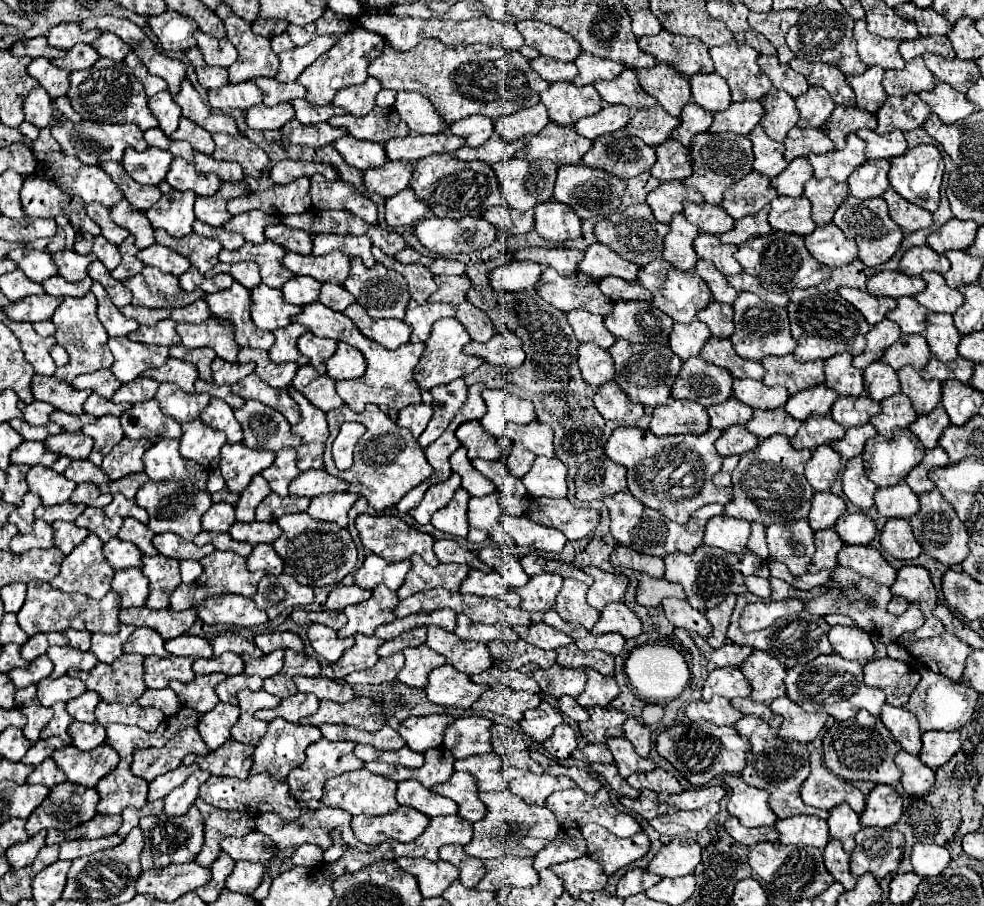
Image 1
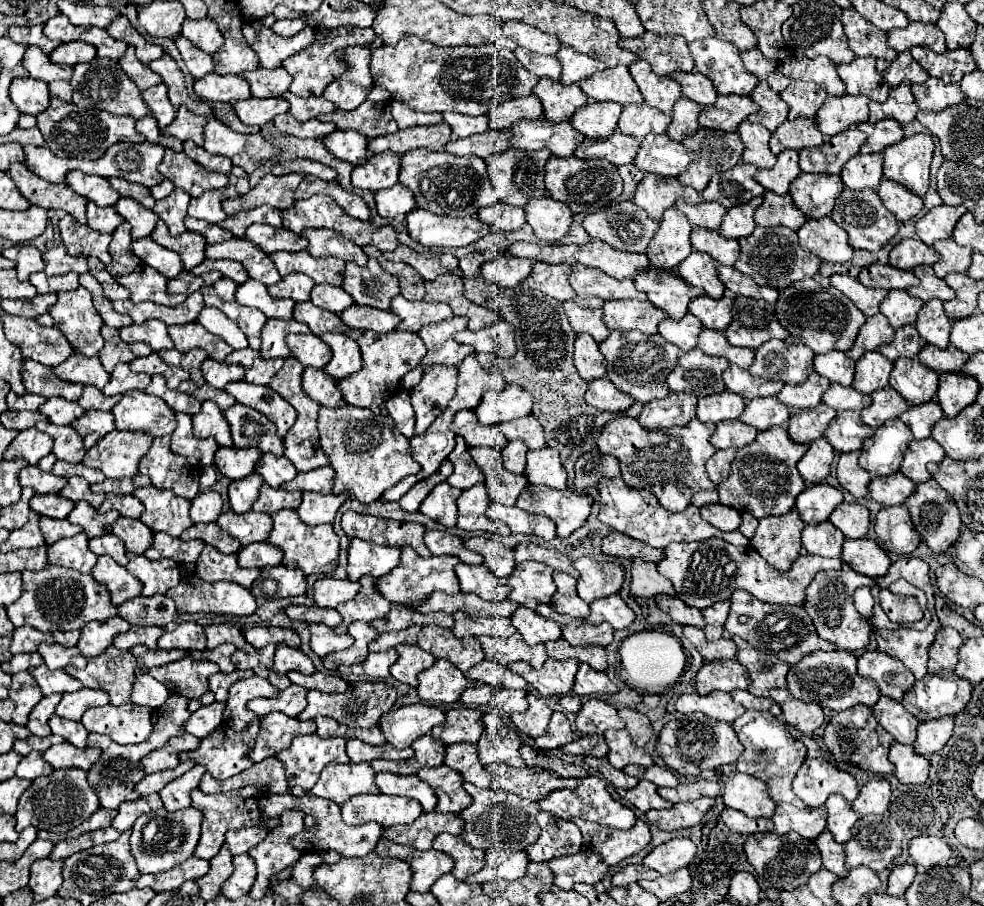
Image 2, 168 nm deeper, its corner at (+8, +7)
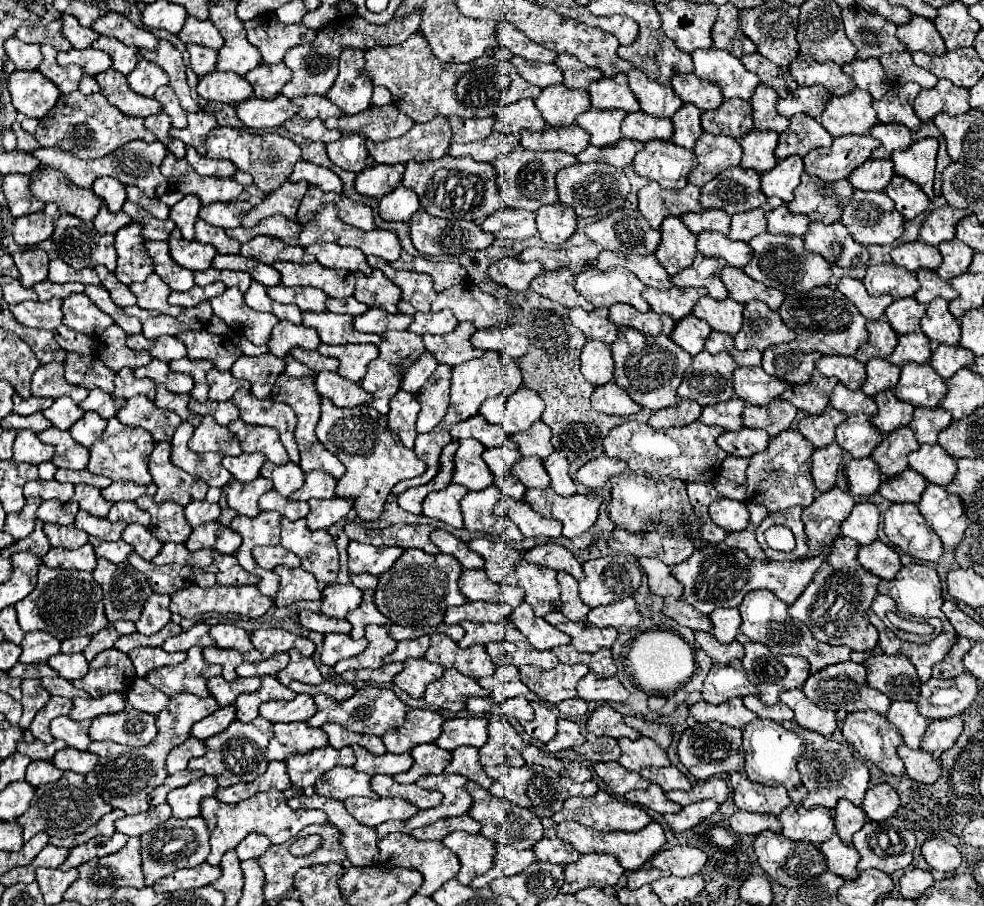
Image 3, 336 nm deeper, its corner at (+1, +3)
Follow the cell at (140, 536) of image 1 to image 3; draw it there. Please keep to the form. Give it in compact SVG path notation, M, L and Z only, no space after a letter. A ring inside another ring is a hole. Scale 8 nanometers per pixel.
M128 525L122 533L122 539L134 547L134 551L146 559L146 561L152 561L152 557L160 551L162 547L162 541L158 541L148 527L142 527L142 525Z

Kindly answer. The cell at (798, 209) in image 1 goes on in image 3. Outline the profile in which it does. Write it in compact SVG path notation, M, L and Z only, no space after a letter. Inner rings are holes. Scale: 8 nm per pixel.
M780 205L778 209L770 211L766 215L766 219L768 219L770 233L794 235L794 237L802 237L808 231L808 223L810 223L810 219L806 219L806 215L790 213L786 205Z

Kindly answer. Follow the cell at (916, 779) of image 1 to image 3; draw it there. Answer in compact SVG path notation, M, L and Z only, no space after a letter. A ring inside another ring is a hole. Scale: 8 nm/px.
M906 745L898 747L898 755L906 765L906 773L910 779L920 783L934 783L940 777L940 759L934 759L932 753L924 749L908 749Z

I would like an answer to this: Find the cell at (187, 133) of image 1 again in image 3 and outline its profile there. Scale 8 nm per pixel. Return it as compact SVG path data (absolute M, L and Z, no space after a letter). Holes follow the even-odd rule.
M196 111L196 113L188 113L188 127L184 129L170 129L170 137L182 139L186 145L192 145L200 155L206 155L206 135L216 127L216 119L214 115L206 113L206 111Z

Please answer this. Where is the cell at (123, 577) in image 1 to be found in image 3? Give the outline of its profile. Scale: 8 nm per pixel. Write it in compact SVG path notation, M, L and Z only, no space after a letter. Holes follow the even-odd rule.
M98 559L92 577L104 591L104 607L110 621L138 621L146 599L152 595L152 587L138 569L130 567L130 563L118 567L116 563Z

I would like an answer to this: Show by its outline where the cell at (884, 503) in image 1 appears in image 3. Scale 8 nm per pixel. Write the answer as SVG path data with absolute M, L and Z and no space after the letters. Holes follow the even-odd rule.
M906 469L904 473L890 477L880 485L882 497L886 497L892 503L918 503L924 489L926 479L918 475L914 469Z

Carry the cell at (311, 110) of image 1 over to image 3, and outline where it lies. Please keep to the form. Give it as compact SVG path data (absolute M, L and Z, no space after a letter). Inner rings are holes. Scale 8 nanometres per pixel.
M300 95L300 97L294 97L292 103L300 107L298 115L302 119L326 121L328 117L342 117L342 111L322 95Z

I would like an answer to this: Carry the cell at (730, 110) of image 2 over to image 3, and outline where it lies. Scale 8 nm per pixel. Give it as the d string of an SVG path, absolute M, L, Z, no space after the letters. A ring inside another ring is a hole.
M728 99L714 111L702 113L702 129L712 135L728 135L734 139L744 137L754 129L752 105L744 99Z

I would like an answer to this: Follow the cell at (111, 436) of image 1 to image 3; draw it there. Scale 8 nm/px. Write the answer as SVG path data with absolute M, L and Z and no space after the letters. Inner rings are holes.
M90 411L90 413L84 413L84 417L74 423L74 427L70 427L70 435L76 443L90 447L102 435L102 431L106 429L106 423L108 423L106 419Z

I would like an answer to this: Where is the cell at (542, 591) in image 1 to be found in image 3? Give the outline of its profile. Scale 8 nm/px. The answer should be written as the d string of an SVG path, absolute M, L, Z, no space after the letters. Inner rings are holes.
M520 559L514 573L506 577L506 583L518 585L526 591L524 601L532 605L538 617L544 617L550 611L560 611L562 601L554 569L526 563L524 559Z

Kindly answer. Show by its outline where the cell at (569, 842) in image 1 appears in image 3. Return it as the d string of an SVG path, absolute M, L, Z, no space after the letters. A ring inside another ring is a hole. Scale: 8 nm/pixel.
M540 819L544 825L544 837L534 845L534 853L538 857L538 861L542 863L558 863L558 865L568 865L578 861L580 853L576 849L572 849L568 843L562 843L556 837L556 827L558 823L554 823L552 819Z

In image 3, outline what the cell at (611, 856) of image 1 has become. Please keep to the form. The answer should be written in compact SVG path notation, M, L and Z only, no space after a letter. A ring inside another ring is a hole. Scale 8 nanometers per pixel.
M564 821L558 825L558 839L570 843L574 849L578 849L580 853L606 853L606 855L614 855L624 869L634 871L640 869L646 861L650 861L666 843L666 835L660 823L652 821L650 825L646 825L644 829L636 831L636 833L602 833L602 831L592 831L590 827L584 827L580 823L574 821Z

